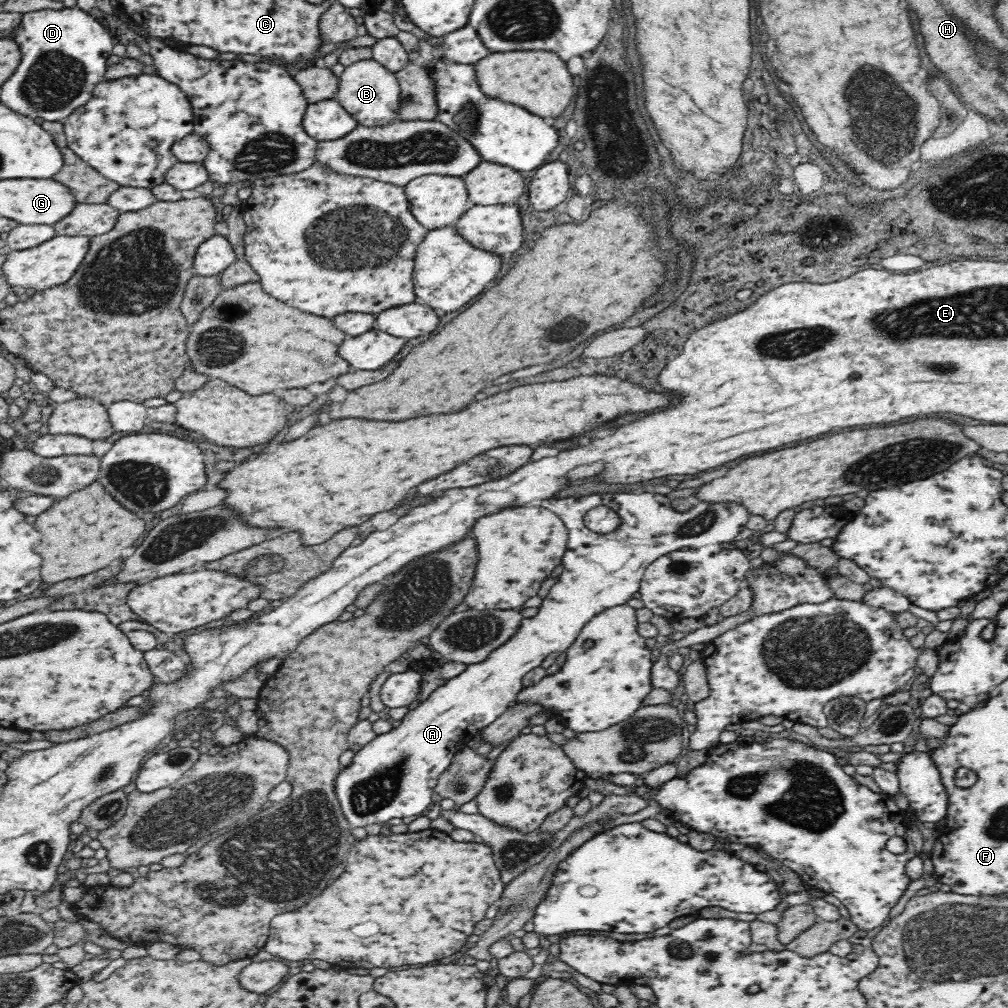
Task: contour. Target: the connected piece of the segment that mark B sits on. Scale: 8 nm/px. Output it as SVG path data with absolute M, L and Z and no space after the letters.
M374 59L354 62L347 66L339 76L339 87L334 99L358 125L366 128L390 126L401 121L402 87L400 87L400 81L395 73L386 70Z

